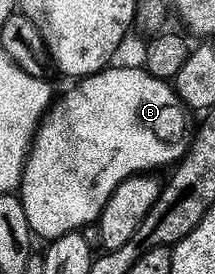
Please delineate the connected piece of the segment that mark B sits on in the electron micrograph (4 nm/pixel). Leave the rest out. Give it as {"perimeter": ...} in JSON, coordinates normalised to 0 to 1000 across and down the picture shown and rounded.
{"perimeter":[[[498,241],[465,263],[433,263],[419,277],[377,281],[288,354],[256,361],[219,394],[209,423],[177,453],[177,471],[158,478],[158,507],[140,518],[140,547],[121,558],[121,602],[102,613],[102,664],[93,675],[93,726],[112,752],[112,781],[130,796],[130,825],[163,865],[200,861],[200,880],[228,883],[256,876],[265,861],[293,861],[321,847],[353,847],[395,836],[395,818],[433,821],[474,774],[484,737],[605,642],[647,635],[698,635],[716,613],[753,613],[767,599],[805,602],[847,580],[860,566],[874,529],[874,474],[865,489],[865,420],[870,398],[828,369],[828,347],[809,336],[805,318],[777,296],[726,285],[688,270],[674,245],[642,248],[530,248]]]}

